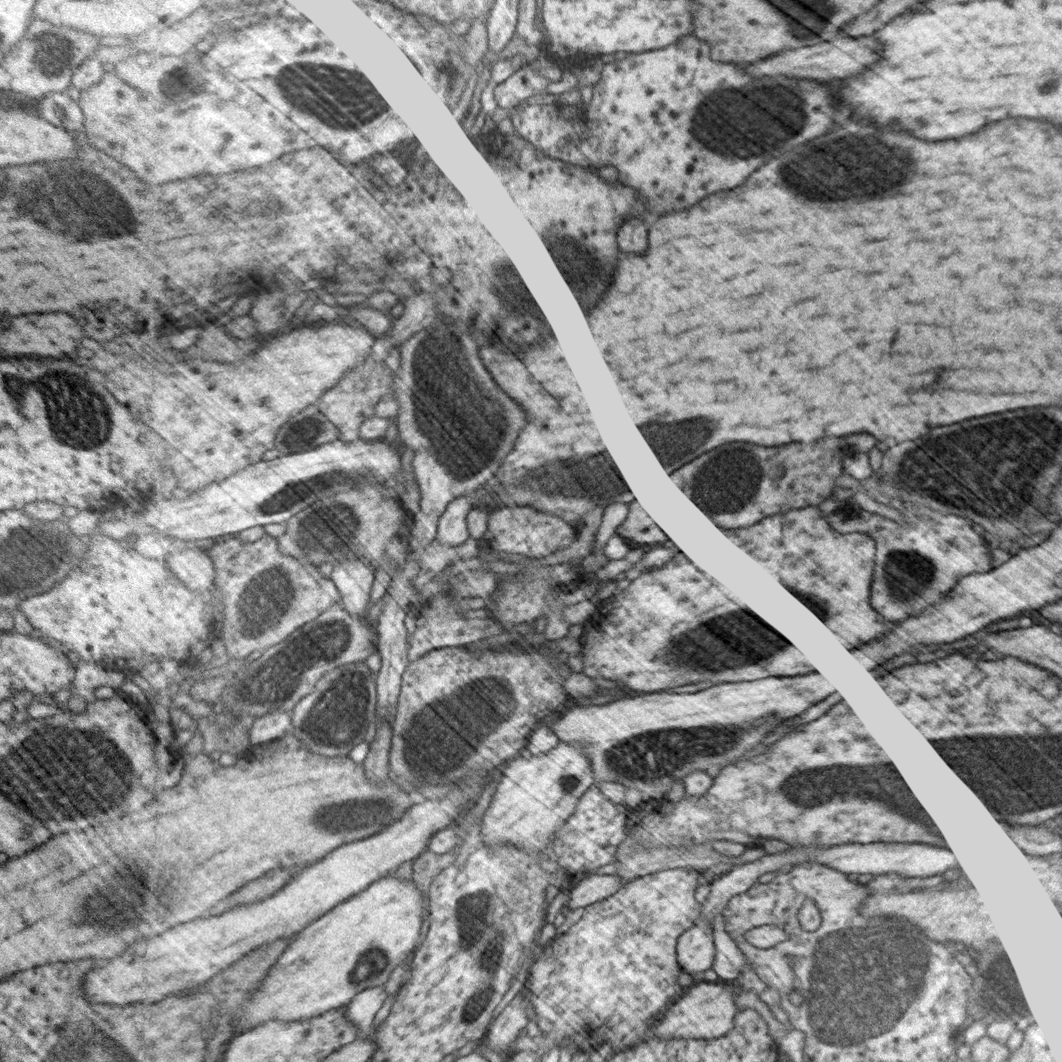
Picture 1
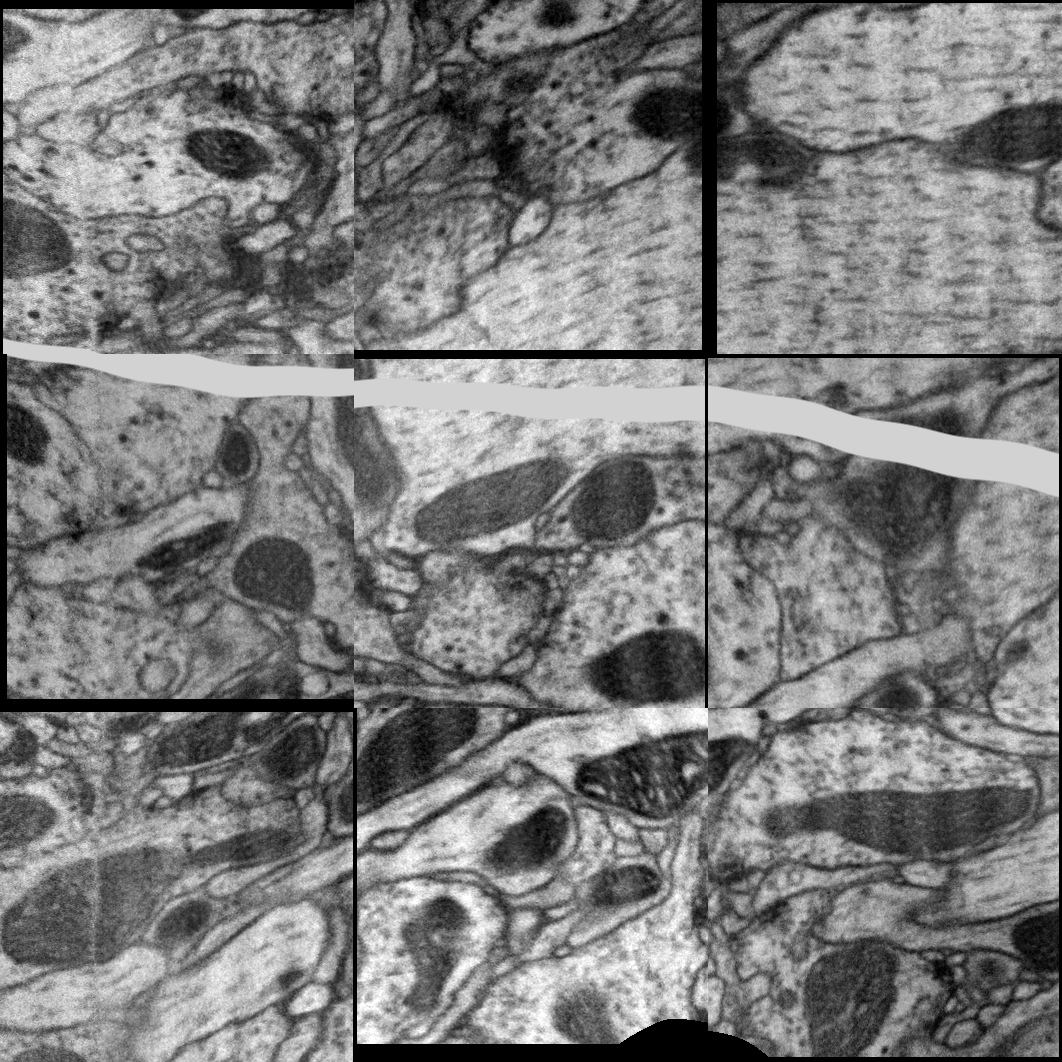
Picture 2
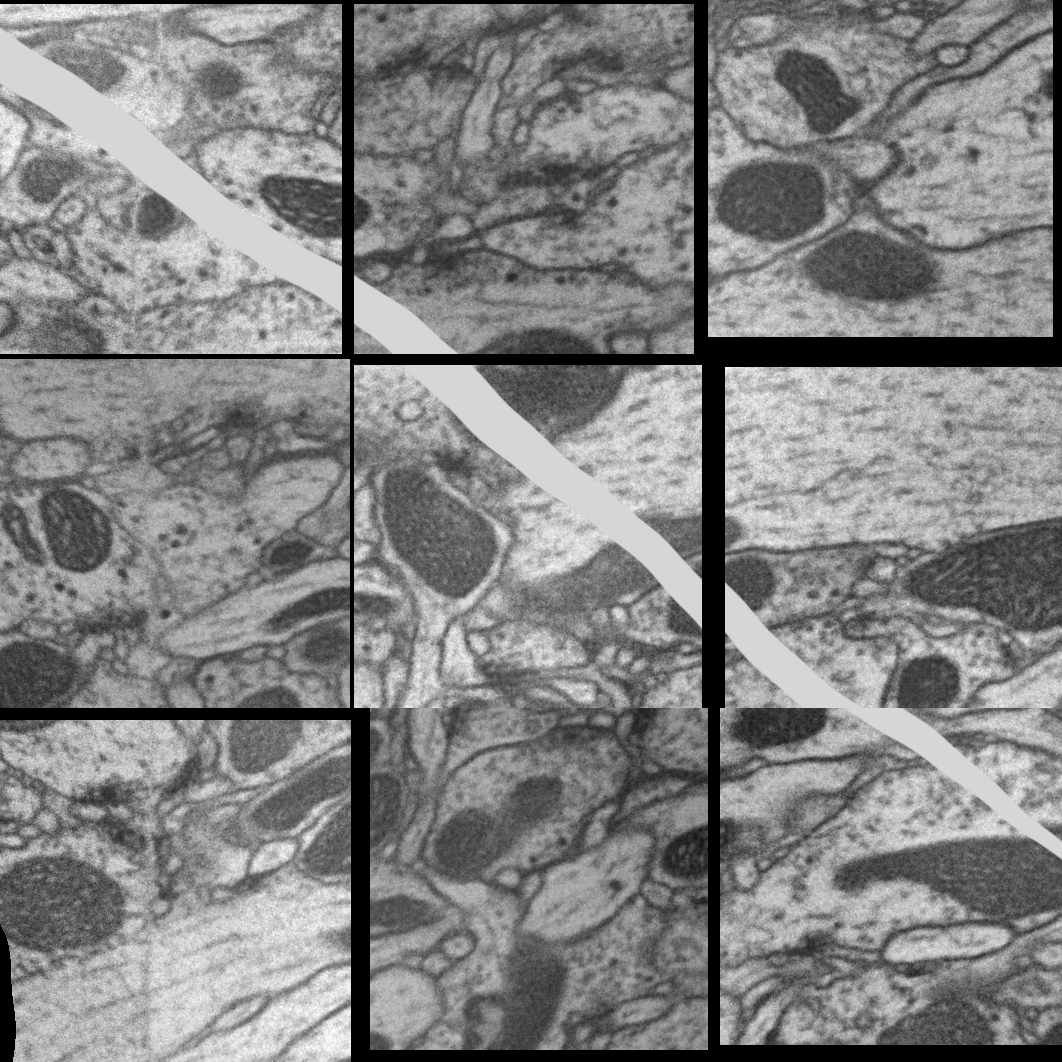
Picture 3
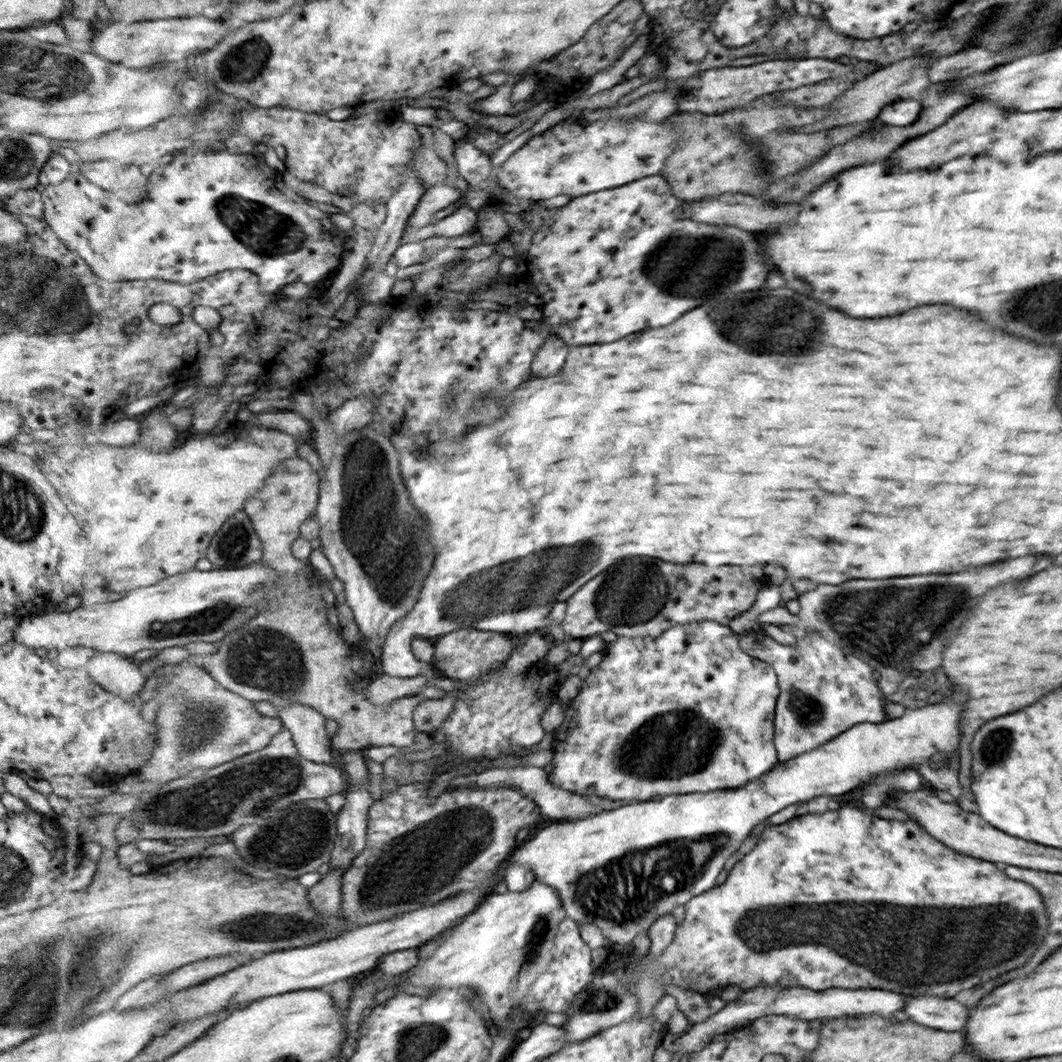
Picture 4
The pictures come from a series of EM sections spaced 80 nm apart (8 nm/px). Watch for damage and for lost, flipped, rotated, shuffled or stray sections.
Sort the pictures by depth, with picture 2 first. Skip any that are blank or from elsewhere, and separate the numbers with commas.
2, 4, 1, 3

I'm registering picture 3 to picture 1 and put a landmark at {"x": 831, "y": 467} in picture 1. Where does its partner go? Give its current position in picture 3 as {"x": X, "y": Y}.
{"x": 858, "y": 572}

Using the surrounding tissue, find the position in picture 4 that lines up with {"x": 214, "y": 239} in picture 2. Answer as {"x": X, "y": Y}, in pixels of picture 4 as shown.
{"x": 237, "y": 314}

